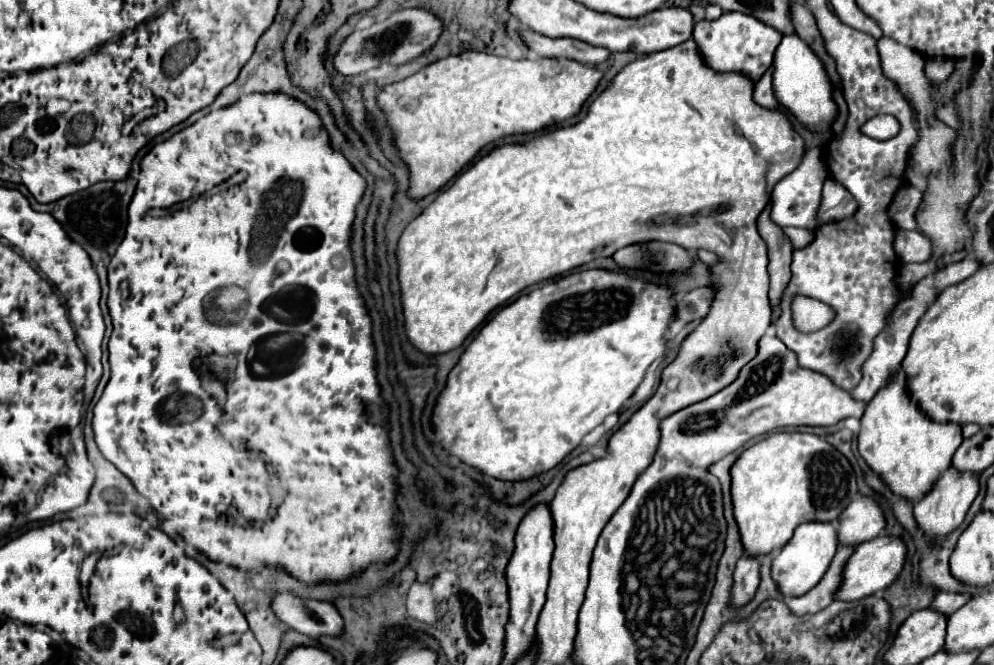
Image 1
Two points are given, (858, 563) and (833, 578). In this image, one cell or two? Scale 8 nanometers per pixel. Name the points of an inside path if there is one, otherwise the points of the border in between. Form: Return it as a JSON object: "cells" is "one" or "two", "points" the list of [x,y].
{"cells":"two","points":[[835,600],[836,593],[840,590],[843,581],[845,564],[857,548]]}

